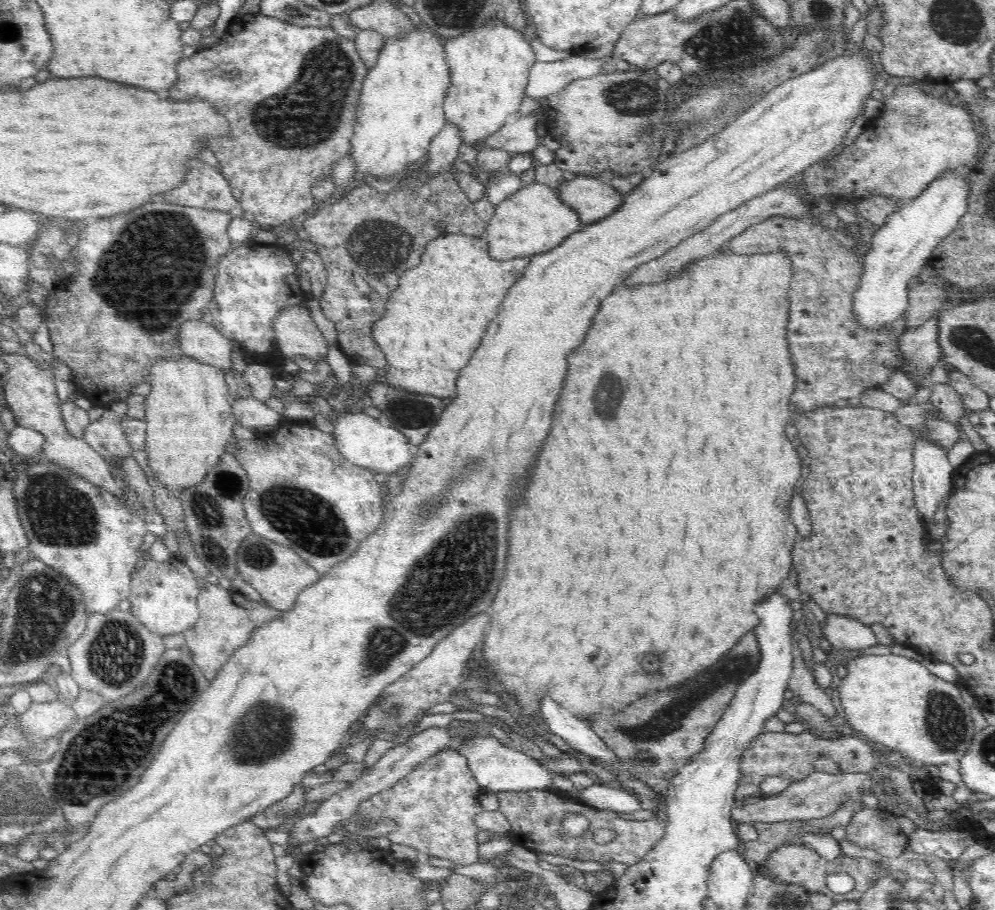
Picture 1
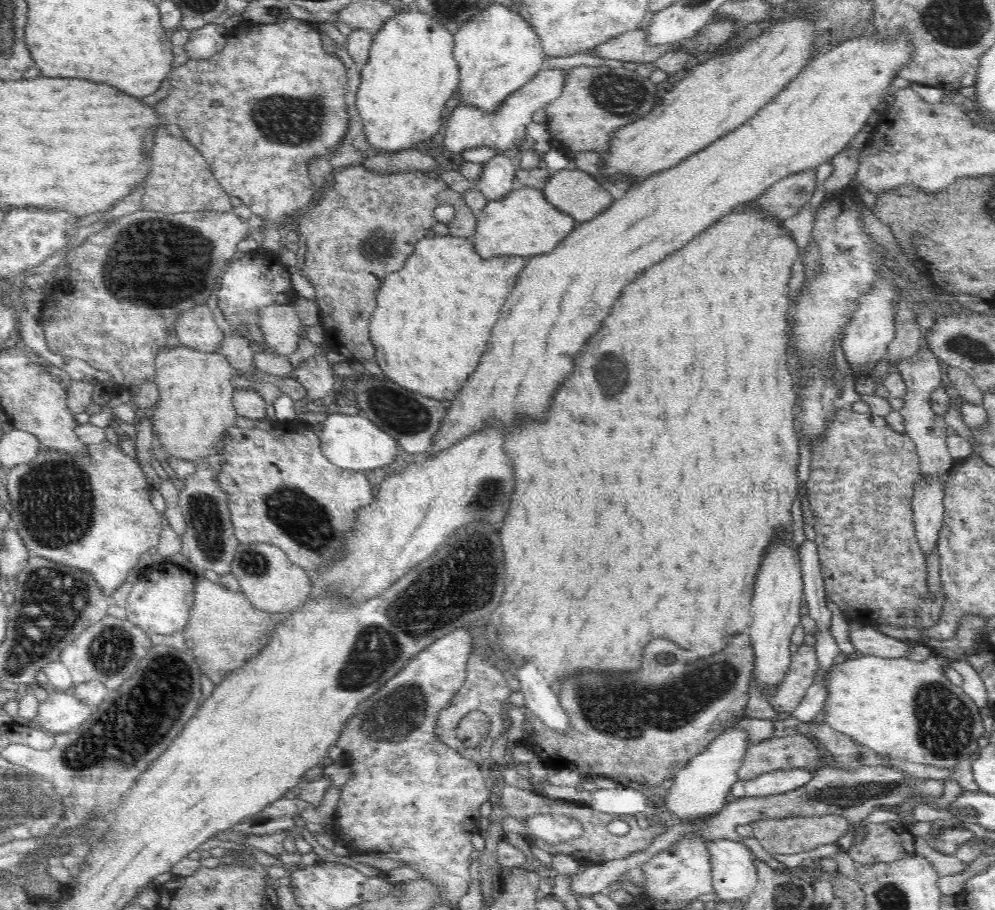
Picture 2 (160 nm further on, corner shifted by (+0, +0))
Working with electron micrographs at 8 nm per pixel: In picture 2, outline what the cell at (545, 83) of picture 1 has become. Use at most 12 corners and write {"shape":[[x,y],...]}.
{"shape":[[540,70],[492,112],[460,103],[444,148],[495,148],[517,161],[532,115],[561,96],[567,70]]}

